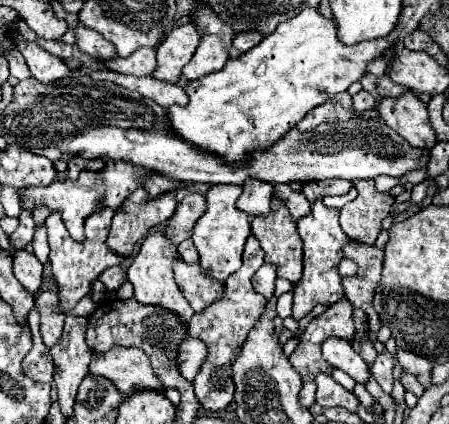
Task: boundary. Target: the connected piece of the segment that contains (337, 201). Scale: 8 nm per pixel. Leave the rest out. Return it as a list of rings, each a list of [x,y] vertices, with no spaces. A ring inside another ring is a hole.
[[[350,188],[350,192],[344,194],[344,196],[326,196],[326,198],[324,198],[324,204],[330,206],[330,208],[342,208],[344,204],[352,202],[356,196],[358,196],[356,188]]]

